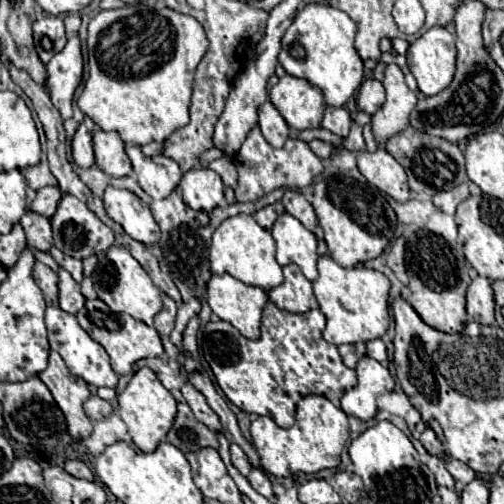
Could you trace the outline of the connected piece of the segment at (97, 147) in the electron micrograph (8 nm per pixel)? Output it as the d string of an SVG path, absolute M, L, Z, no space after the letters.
M95 131L93 133L93 151L95 165L107 173L109 177L125 177L131 175L133 167L125 153L125 143L119 139L119 133L111 131Z

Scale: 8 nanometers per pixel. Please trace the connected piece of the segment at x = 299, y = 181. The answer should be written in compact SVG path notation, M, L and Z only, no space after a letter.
M255 125L241 151L235 155L235 167L237 167L237 189L235 197L237 201L257 201L259 197L271 193L277 187L291 187L291 189L301 189L307 187L321 171L323 171L323 161L309 149L307 143L299 139L287 139L281 149L271 147L265 137L261 135L259 127Z

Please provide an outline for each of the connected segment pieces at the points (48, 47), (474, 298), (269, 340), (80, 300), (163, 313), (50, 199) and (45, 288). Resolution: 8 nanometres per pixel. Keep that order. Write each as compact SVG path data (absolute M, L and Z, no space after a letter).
M43 17L33 23L33 39L35 39L35 51L43 63L47 63L55 53L59 53L65 43L65 27L61 17Z
M475 277L467 289L467 313L481 325L495 325L495 295L489 279Z
M267 301L259 339L245 339L227 321L211 321L203 329L203 357L233 405L247 413L269 415L279 427L289 429L295 423L295 405L299 399L305 395L341 399L357 383L355 371L345 367L337 347L323 339L323 329L325 315L319 309L289 313Z
M59 267L59 305L63 311L77 313L85 305L85 297L79 291L79 283L73 281L73 277Z
M163 295L163 309L155 315L155 329L159 331L159 335L169 335L173 331L175 315L177 315L175 301L167 299L167 295Z
M43 187L37 191L37 197L29 203L29 209L35 211L37 215L43 215L49 219L57 209L59 199L61 199L59 187Z
M35 263L33 265L33 279L39 285L39 289L43 291L43 297L47 303L57 303L57 273L53 269L49 269L43 263Z

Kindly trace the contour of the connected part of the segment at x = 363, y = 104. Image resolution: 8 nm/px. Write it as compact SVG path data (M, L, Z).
M367 79L367 81L363 81L363 85L359 87L357 107L359 107L361 111L365 111L367 115L373 115L373 113L383 105L383 99L385 99L385 91L383 91L381 81Z

